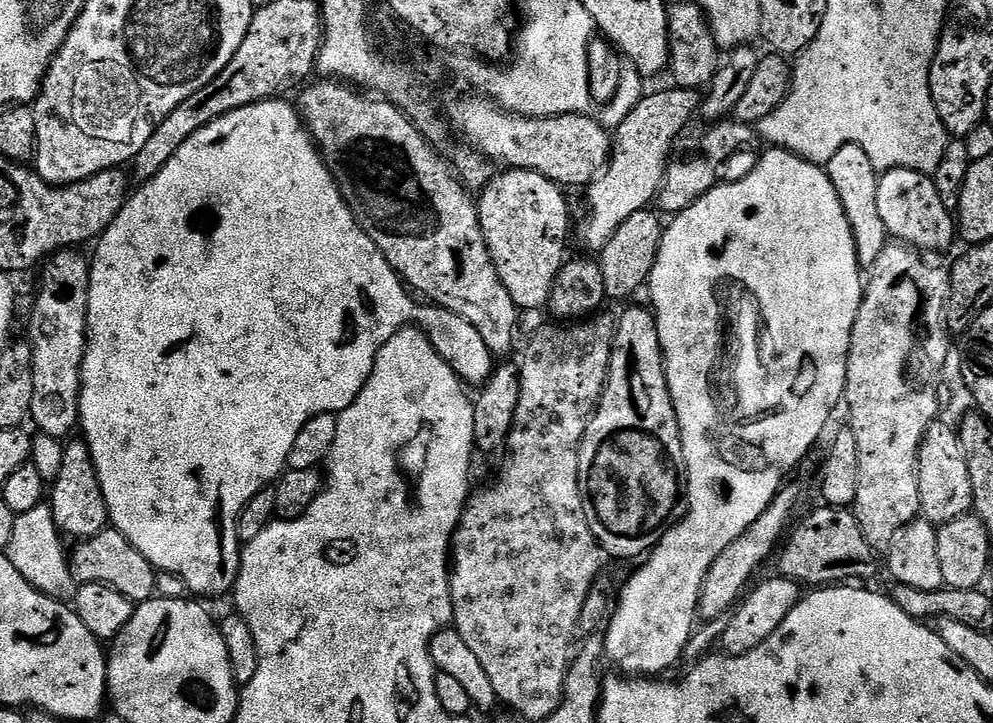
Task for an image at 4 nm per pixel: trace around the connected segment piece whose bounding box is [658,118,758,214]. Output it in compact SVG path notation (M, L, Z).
M735 118L713 123L709 128L712 129L704 136L704 156L708 160L684 160L681 164L673 163L664 175L664 185L660 188L658 197L661 213L675 214L686 210L694 202L698 202L698 198L705 196L718 183L716 164L724 164L731 156L738 155L743 148L752 148L758 144L757 129Z

